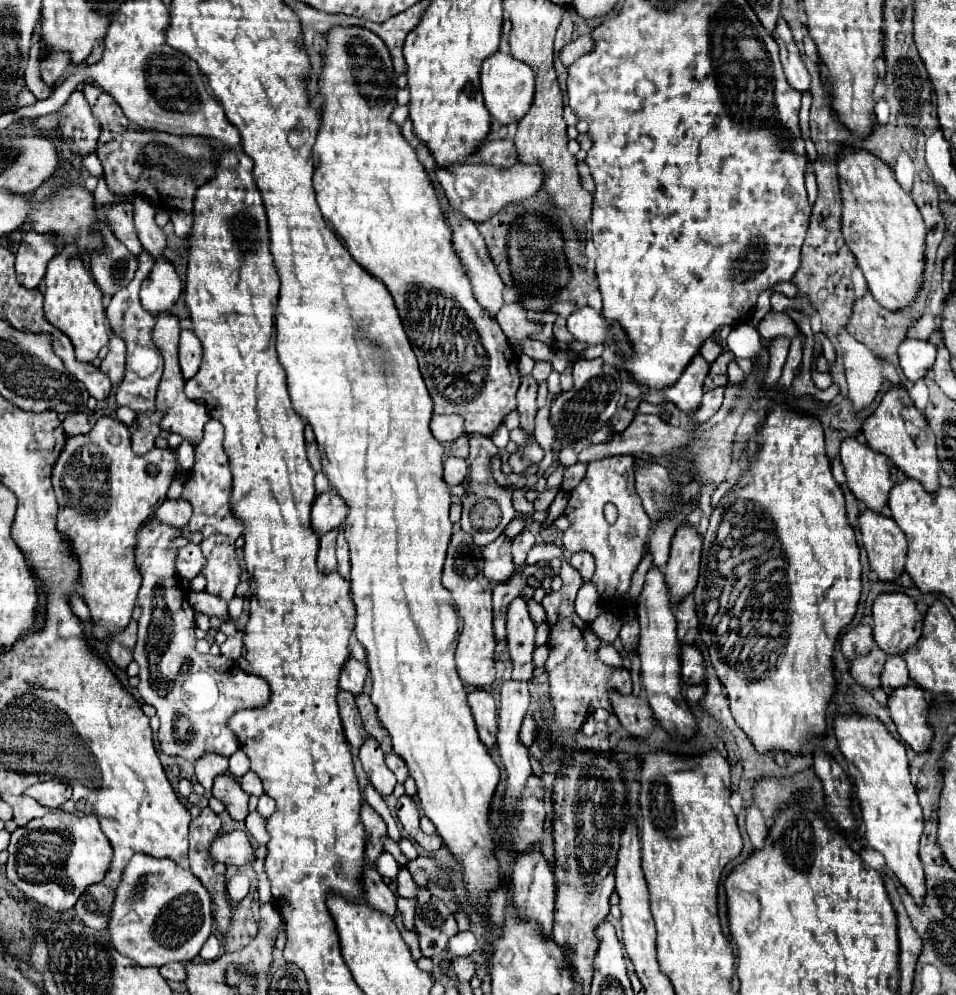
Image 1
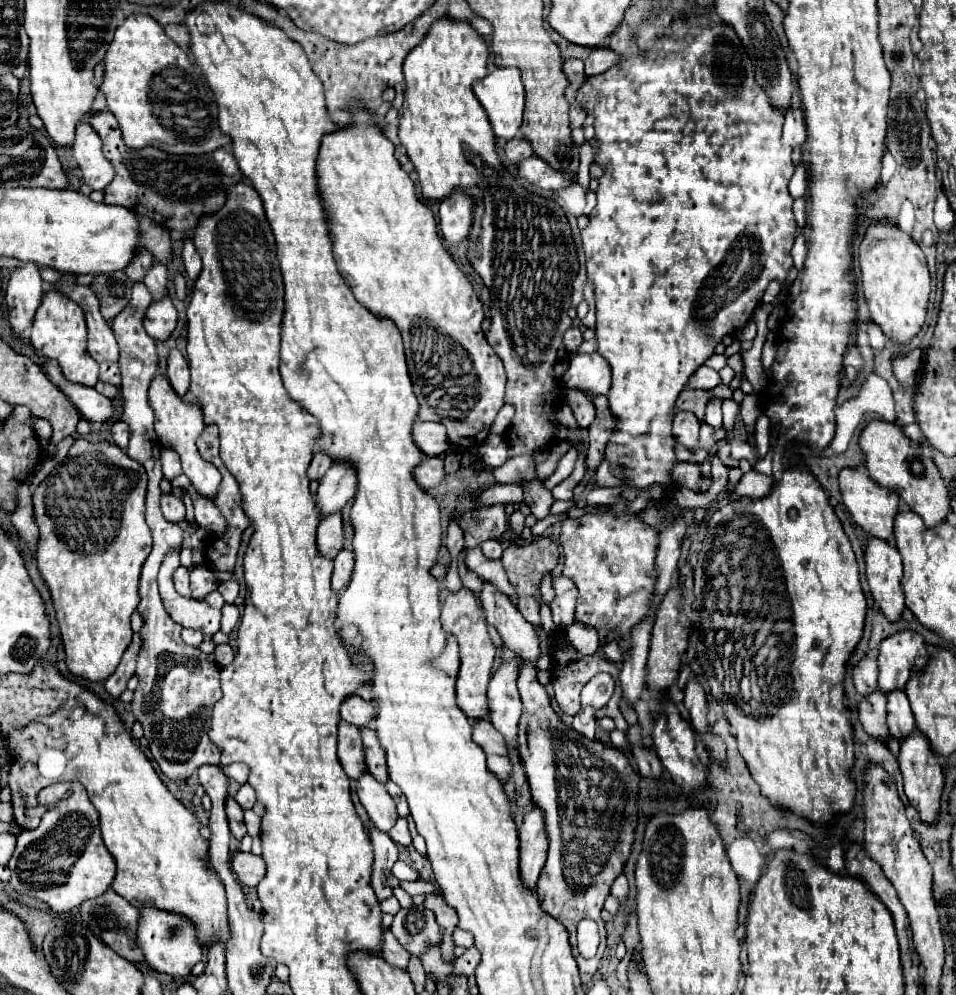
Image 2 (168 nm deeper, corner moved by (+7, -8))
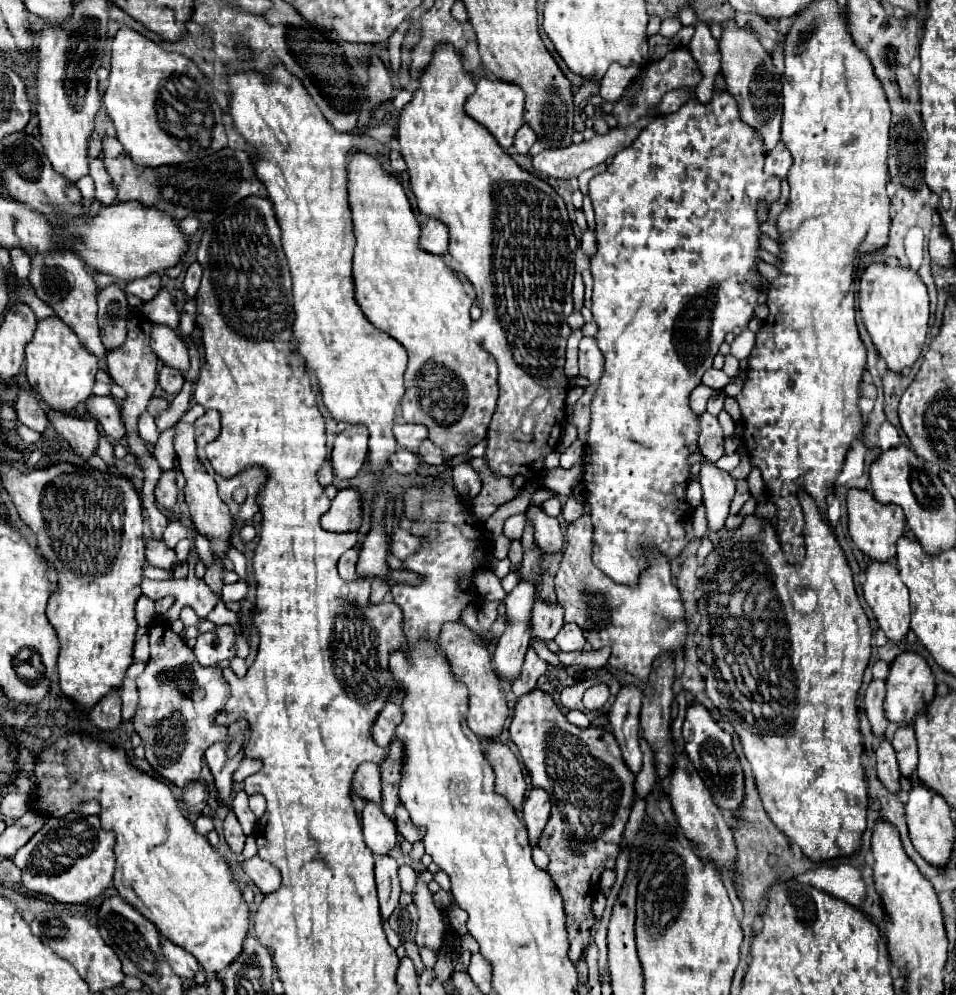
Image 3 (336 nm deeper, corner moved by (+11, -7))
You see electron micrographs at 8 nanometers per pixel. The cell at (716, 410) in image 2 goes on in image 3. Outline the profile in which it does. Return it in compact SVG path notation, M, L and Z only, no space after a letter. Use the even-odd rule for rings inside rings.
M715 392L709 398L709 402L707 402L707 412L713 414L713 416L717 416L723 410L723 400L725 400L725 394L723 392Z

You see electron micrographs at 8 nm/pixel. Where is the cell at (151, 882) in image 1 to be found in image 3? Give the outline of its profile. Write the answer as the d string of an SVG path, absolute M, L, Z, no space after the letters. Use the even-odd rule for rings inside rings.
M161 938L161 954L179 978L193 978L195 972L199 970L199 962L195 960L195 956L185 952L167 938Z

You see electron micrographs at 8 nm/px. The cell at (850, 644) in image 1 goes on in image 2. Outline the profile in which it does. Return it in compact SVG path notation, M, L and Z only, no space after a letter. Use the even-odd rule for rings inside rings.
M867 655L853 669L853 681L855 681L855 689L861 697L867 697L869 693L873 693L873 689L877 689L877 661L871 655Z

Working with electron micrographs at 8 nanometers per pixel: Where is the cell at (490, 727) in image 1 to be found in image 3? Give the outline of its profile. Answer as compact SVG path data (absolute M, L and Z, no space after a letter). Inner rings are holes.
M499 740L485 742L485 758L495 772L495 792L505 796L513 808L521 808L525 798L525 780L515 754Z

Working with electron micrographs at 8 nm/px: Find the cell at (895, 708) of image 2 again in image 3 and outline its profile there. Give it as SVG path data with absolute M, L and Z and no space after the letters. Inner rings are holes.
M899 724L893 734L893 748L903 776L911 776L917 768L917 742L911 724Z

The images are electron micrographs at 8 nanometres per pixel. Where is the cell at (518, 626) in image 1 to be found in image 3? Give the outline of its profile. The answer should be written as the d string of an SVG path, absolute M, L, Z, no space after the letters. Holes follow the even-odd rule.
M539 688L517 700L509 736L531 772L533 786L543 788L551 800L551 816L539 848L549 856L547 872L565 904L571 942L569 958L577 964L589 946L589 932L595 924L591 902L599 892L599 878L605 870L615 870L619 844L635 800L635 776L629 772L609 730L569 724L553 698Z

